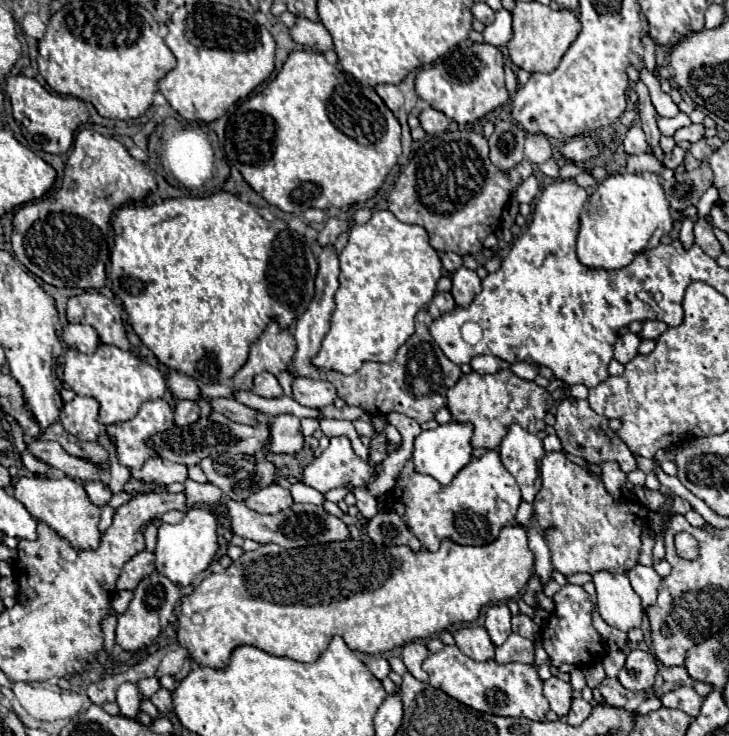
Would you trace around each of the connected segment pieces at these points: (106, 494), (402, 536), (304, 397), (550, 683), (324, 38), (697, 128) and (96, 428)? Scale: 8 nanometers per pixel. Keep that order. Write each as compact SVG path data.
M102 478L100 480L90 480L90 482L80 482L80 484L86 490L86 494L88 494L88 498L94 506L106 506L108 500L112 498L112 492L106 486L106 480L102 480Z
M378 512L368 522L368 536L376 544L384 544L384 546L408 546L412 548L412 552L418 552L422 548L418 538L410 534L406 524L394 512Z
M296 376L292 382L292 396L302 406L326 408L336 400L336 388L324 378L304 378Z
M556 676L544 682L544 696L550 702L550 710L554 710L560 718L564 718L570 710L572 702L572 686Z
M300 16L296 20L296 24L290 28L290 36L296 44L308 46L316 52L326 52L326 50L332 48L332 36L324 28L324 24L322 22L312 22L304 16Z
M692 124L692 126L686 126L686 128L680 128L676 134L674 134L674 140L676 142L682 142L682 140L688 140L688 142L696 142L704 136L706 132L706 126L704 124Z
M76 396L72 402L66 402L60 412L60 422L66 432L76 436L82 442L96 442L100 434L100 422L98 422L98 402L90 396Z

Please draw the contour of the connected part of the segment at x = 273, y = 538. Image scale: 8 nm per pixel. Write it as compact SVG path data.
M226 500L226 506L228 506L228 516L232 518L232 532L260 544L272 542L282 548L300 548L310 544L328 544L328 542L340 542L352 538L348 526L340 518L328 514L322 506L294 504L278 514L258 514L246 508L242 502L234 502L234 500Z

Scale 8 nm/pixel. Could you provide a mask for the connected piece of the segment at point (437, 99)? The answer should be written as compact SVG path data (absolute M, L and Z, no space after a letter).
M462 44L416 76L416 92L432 108L458 124L470 124L508 102L504 86L504 56L492 44Z

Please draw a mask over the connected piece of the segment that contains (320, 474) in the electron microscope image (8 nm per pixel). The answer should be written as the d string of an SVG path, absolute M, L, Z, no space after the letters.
M346 436L330 438L330 444L322 456L304 468L302 478L304 484L316 488L322 494L338 486L358 488L362 484L368 484L368 480L370 464L354 454Z

